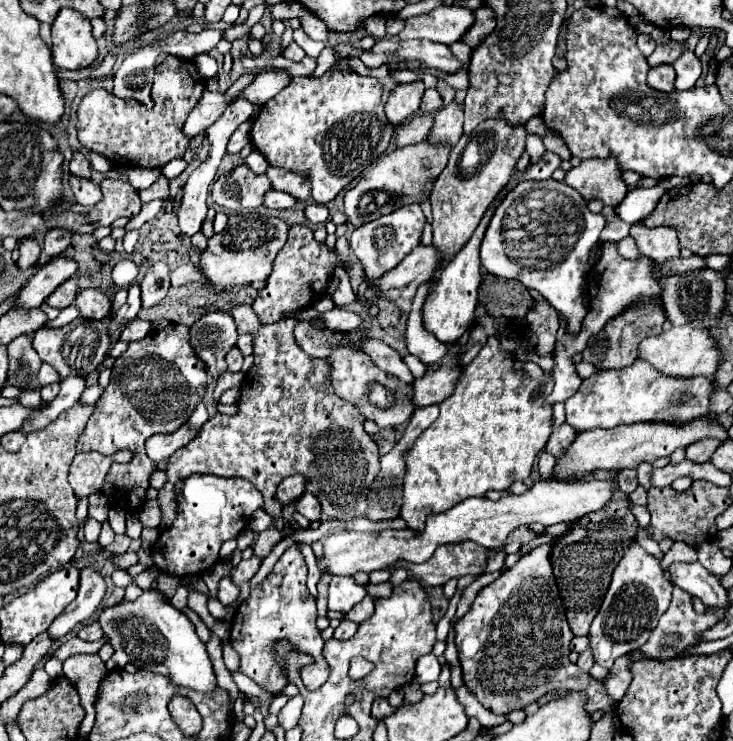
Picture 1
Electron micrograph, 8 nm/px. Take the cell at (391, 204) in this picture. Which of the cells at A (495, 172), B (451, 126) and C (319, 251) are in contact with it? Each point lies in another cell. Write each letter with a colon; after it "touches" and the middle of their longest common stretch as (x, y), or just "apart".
A: touches (441, 172)
B: touches (439, 142)
C: apart

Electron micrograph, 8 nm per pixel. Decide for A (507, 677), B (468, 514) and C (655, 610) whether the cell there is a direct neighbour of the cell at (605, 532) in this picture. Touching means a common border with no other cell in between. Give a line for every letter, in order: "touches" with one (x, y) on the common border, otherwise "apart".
A: touches (558, 589)
B: touches (605, 504)
C: touches (609, 586)

